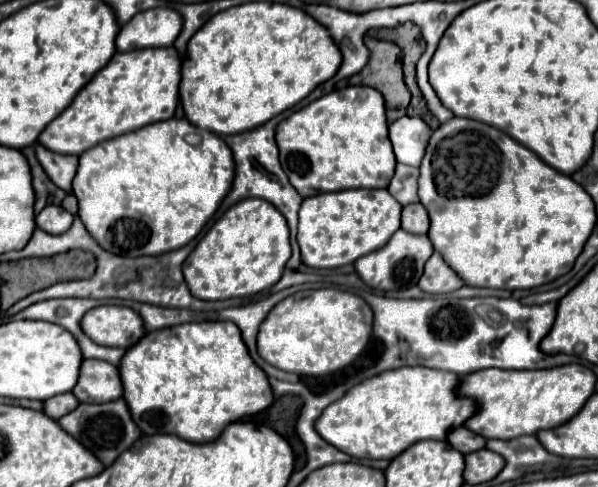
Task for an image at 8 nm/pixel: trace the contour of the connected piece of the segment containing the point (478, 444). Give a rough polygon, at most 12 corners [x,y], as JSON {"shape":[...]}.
{"shape":[[458,427],[448,433],[448,443],[460,453],[486,447],[478,433]]}

